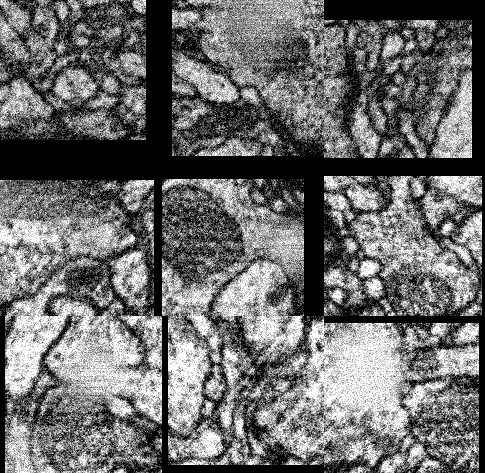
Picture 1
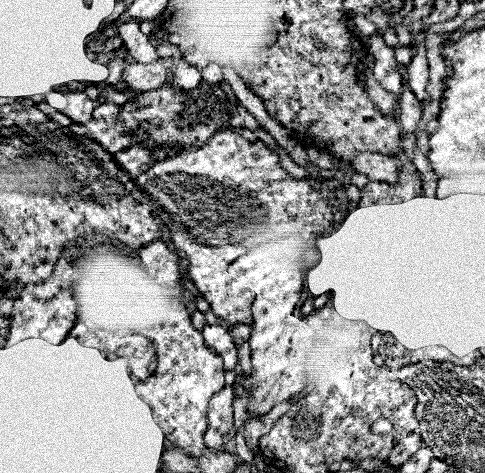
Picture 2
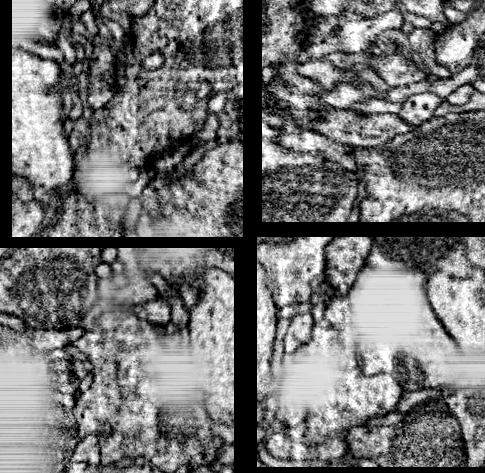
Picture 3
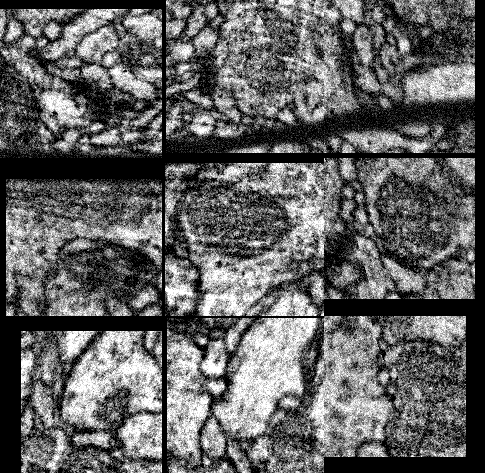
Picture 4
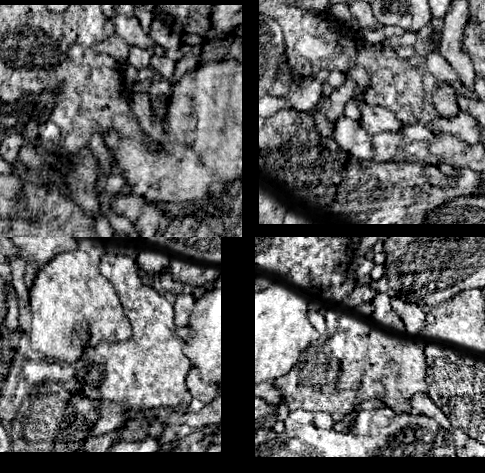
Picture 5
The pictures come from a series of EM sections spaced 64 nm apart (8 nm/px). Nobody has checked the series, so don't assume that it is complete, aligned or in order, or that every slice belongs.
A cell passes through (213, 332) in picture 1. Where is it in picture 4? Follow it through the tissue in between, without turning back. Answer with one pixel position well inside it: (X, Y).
(213, 363)

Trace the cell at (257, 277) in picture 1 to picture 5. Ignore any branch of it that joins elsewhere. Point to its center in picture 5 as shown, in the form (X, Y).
(267, 331)

